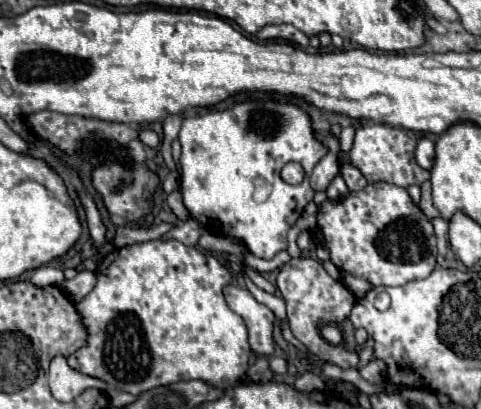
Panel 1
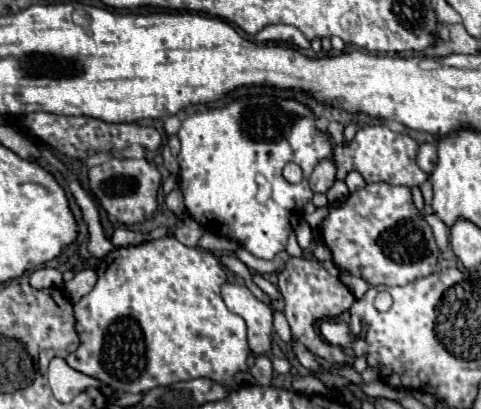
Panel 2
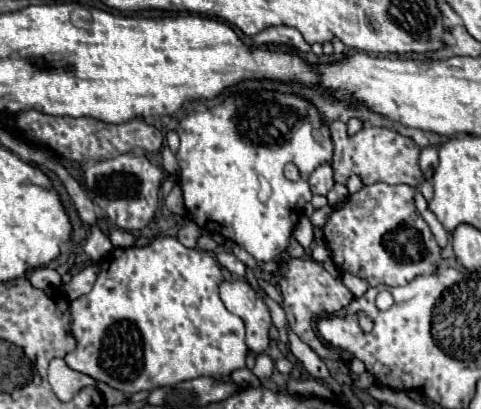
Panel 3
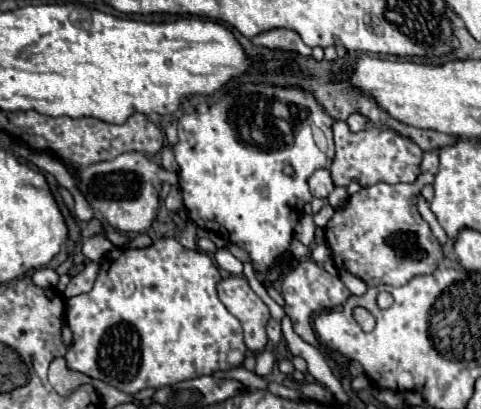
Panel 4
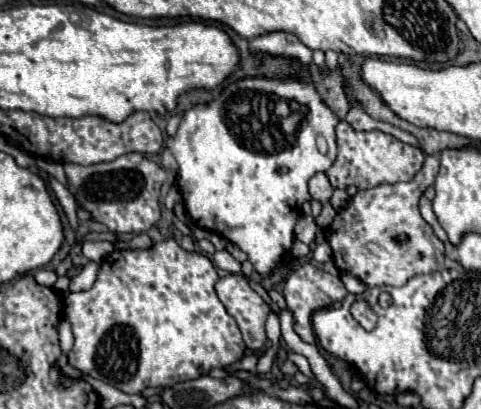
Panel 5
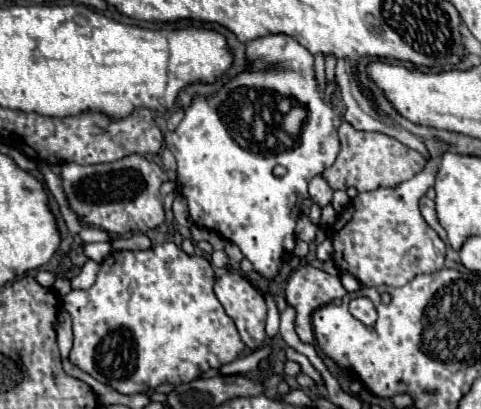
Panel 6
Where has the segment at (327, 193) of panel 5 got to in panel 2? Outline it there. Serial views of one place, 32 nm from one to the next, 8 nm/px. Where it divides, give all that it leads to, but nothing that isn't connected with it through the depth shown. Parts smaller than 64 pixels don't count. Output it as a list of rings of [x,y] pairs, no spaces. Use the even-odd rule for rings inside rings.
[[[330,158],[330,160],[322,160],[322,162],[314,168],[314,172],[312,172],[312,176],[310,176],[310,188],[312,188],[312,192],[322,192],[322,194],[326,194],[326,190],[334,184],[334,180],[336,180],[334,160],[332,160],[332,158]]]

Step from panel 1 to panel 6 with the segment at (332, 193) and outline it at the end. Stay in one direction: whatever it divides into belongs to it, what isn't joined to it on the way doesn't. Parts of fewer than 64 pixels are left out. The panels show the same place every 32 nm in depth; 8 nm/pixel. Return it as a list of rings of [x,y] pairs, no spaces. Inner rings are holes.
[[[337,190],[333,194],[331,205],[338,212],[341,213],[344,207],[348,206],[351,199],[344,190]]]

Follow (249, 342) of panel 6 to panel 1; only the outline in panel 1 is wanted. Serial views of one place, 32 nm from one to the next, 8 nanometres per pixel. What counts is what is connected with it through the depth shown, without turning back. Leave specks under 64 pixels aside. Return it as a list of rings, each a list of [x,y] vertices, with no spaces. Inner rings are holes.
[[[228,284],[224,286],[224,298],[230,310],[240,314],[248,326],[250,348],[256,356],[270,356],[274,352],[274,312],[260,304],[246,288]]]

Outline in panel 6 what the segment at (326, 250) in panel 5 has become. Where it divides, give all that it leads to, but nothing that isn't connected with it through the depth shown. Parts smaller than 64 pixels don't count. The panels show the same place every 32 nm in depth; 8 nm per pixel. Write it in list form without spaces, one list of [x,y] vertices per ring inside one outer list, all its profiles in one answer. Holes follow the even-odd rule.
[[[327,238],[321,244],[319,244],[316,248],[316,257],[318,260],[325,262],[327,260],[332,259],[333,257],[333,246],[331,239]]]

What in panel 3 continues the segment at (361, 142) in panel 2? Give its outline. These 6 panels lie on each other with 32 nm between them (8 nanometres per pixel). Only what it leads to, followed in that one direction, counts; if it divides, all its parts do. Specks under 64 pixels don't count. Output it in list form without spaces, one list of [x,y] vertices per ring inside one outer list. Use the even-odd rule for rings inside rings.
[[[340,120],[330,124],[330,132],[334,140],[334,160],[332,160],[334,182],[346,184],[350,176],[360,176],[364,184],[386,182],[386,184],[418,186],[422,182],[422,170],[418,166],[420,146],[412,138],[398,134],[396,130],[378,126],[366,126],[358,134],[348,136],[346,124]]]

